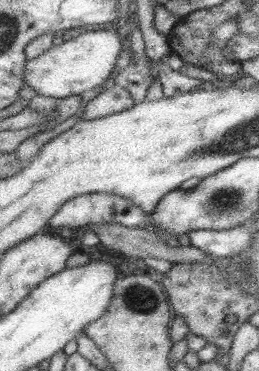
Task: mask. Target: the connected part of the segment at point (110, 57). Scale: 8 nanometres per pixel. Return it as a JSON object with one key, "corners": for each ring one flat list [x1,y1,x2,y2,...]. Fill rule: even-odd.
{"corners":[[112,26,89,29,72,40,55,45,49,51,33,60,27,60,25,83,31,85,37,94,45,97,79,97,81,93,103,85,112,77,115,63,125,50,123,41,127,40,126,31]]}

